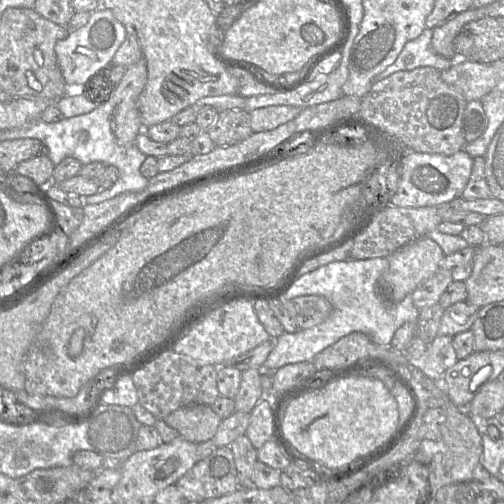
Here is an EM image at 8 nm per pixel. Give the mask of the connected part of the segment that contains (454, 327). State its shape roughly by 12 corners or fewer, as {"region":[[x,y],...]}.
{"region":[[467,300],[443,312],[438,335],[471,330],[478,307]]}

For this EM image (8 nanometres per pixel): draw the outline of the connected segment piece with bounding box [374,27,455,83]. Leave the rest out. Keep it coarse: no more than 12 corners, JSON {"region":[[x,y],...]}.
{"region":[[433,29],[408,41],[396,61],[374,83],[398,71],[433,67],[455,61],[432,50]]}

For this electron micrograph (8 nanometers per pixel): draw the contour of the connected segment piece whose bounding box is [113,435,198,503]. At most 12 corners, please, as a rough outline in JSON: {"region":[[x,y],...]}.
{"region":[[180,435],[120,465],[113,502],[154,497],[197,461]]}

